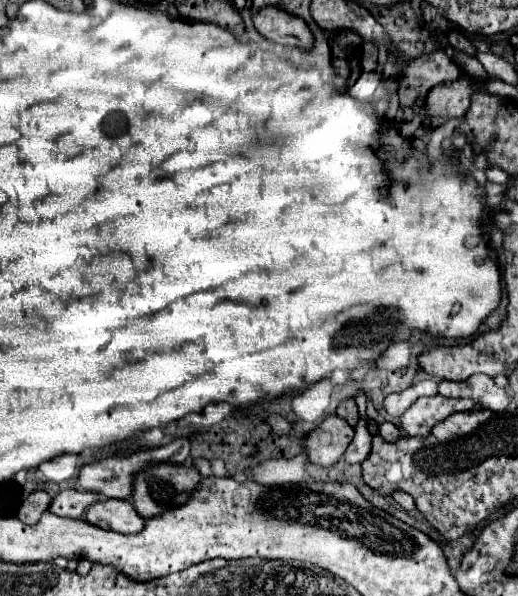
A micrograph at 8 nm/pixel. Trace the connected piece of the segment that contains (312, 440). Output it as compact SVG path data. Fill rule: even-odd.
M336 414L326 416L320 426L306 438L306 452L310 462L318 466L332 466L336 464L348 444L354 438L354 428L346 424L346 420L338 418Z

